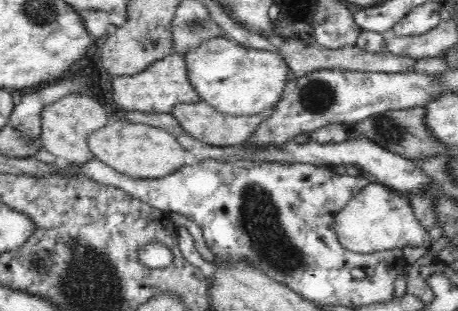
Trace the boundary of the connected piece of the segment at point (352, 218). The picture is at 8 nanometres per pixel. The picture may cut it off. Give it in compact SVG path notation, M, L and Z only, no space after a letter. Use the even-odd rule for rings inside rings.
M372 179L335 215L334 229L343 247L361 254L403 249L405 246L431 246L429 230L417 220L407 196Z

